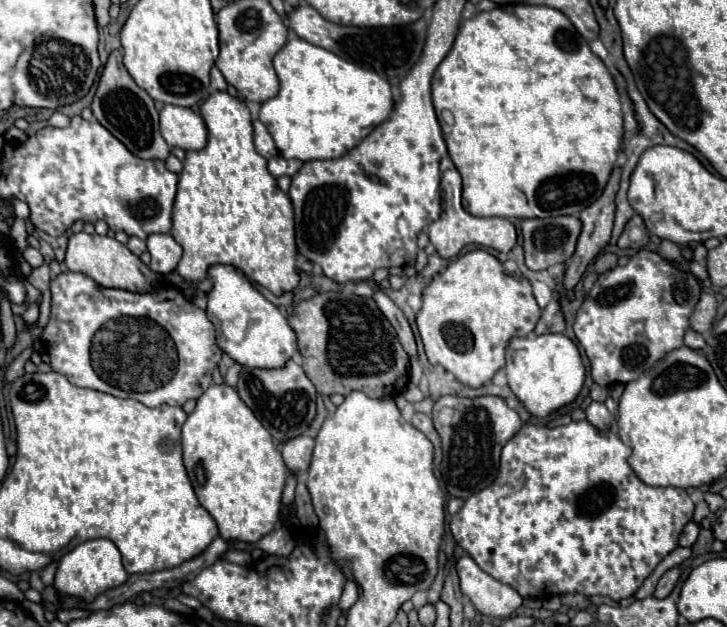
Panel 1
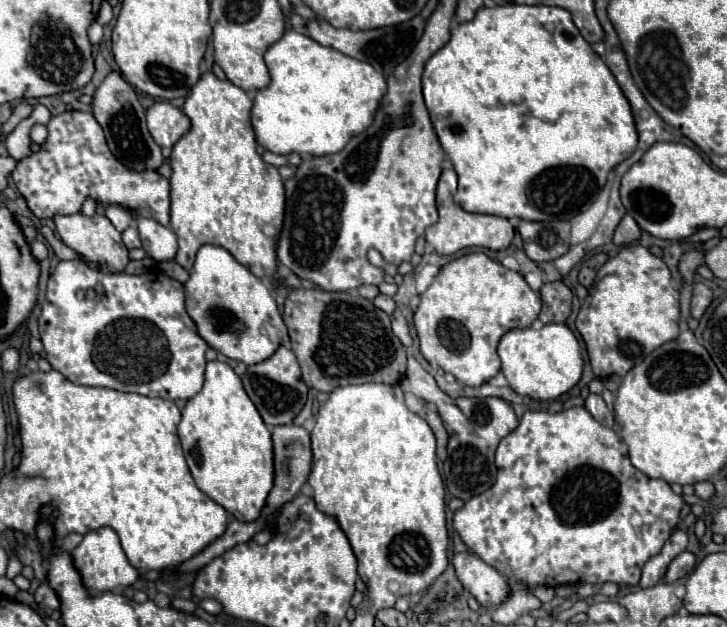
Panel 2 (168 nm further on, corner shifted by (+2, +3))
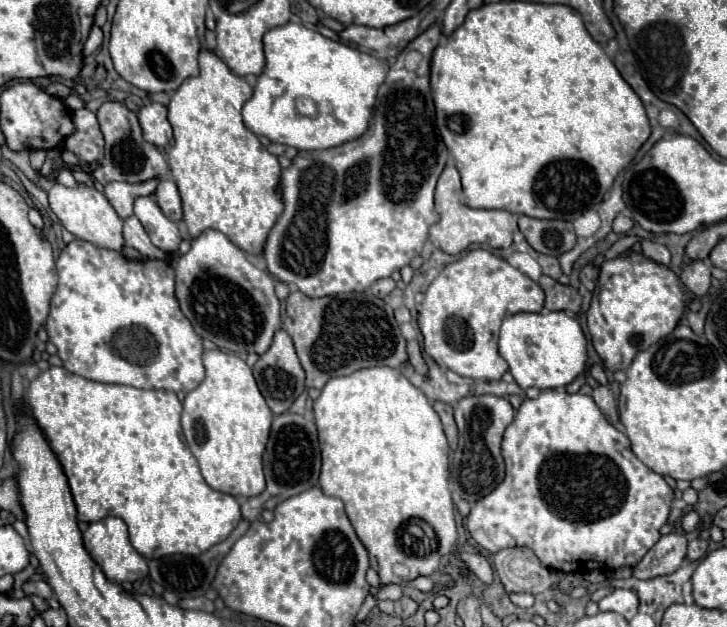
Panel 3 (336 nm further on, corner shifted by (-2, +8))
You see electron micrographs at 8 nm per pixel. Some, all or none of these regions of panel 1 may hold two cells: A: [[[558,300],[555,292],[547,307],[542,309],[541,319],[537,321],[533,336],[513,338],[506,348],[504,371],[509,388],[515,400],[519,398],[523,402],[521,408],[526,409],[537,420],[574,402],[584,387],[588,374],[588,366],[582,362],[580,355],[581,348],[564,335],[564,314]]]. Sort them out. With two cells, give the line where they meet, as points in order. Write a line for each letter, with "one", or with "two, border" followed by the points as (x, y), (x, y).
A: two, border (563, 333), (549, 332), (533, 335)

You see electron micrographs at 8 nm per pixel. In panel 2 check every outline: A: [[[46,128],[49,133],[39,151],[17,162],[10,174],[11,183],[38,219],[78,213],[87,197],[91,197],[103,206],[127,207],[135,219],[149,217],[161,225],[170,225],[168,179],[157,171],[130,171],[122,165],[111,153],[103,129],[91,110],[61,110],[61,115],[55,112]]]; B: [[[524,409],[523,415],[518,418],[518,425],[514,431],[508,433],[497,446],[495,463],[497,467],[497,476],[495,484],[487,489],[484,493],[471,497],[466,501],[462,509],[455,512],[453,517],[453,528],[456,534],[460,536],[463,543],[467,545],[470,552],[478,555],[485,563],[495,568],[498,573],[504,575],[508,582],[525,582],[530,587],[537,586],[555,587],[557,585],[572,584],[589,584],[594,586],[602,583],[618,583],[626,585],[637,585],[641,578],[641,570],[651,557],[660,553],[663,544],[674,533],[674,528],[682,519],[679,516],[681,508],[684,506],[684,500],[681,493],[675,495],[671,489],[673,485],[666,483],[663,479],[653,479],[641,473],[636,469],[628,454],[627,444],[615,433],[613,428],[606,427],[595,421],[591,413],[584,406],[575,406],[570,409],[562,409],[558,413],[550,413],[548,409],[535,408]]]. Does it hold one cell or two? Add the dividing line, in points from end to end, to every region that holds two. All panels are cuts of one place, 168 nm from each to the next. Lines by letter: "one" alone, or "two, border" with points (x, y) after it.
A: one
B: one

